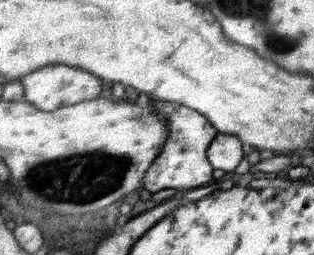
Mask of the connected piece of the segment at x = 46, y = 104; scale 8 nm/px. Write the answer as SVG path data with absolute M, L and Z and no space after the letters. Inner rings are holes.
M49 64L39 68L31 74L20 77L24 87L24 100L33 104L44 112L52 112L58 108L72 106L99 98L102 92L101 78L96 78L95 73L90 74L87 70L67 64Z

